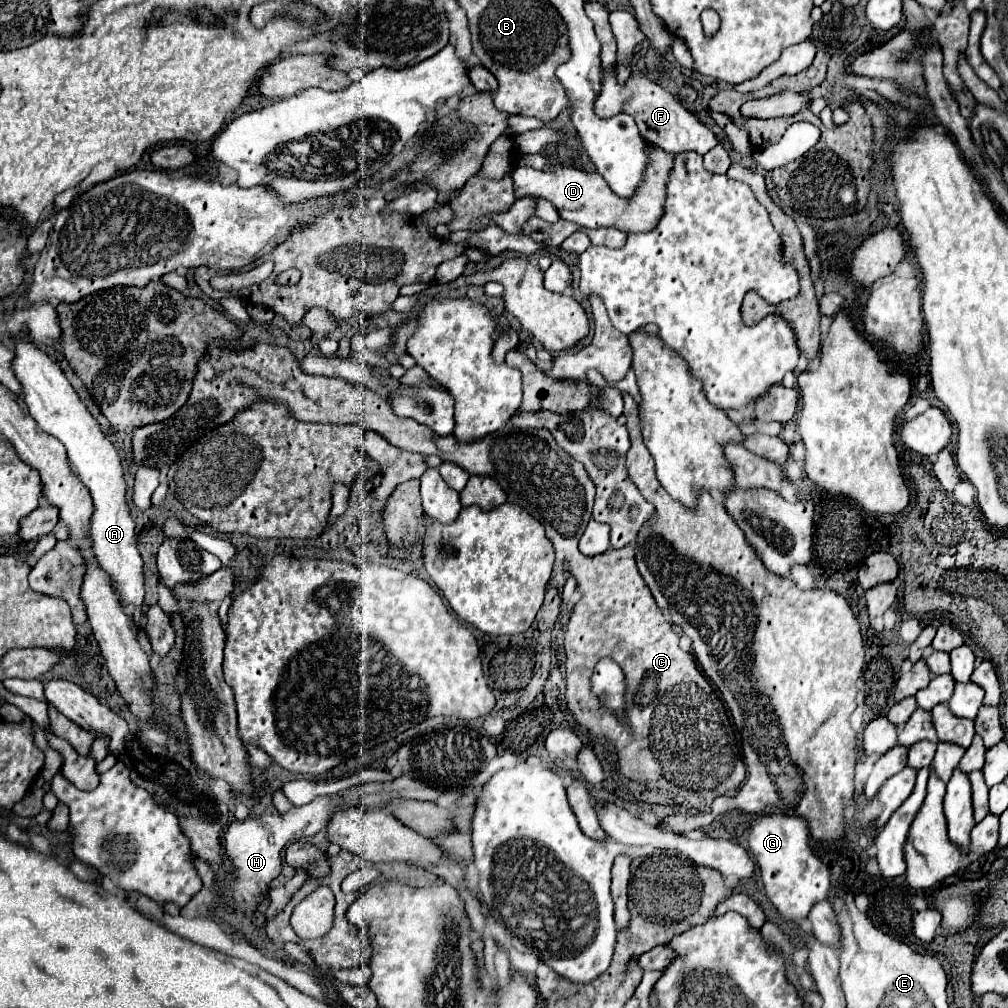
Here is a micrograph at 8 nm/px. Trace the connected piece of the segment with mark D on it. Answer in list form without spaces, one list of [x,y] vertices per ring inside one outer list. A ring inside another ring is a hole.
[[[648,147],[648,155],[652,163],[648,165],[644,183],[640,185],[640,191],[632,197],[632,201],[620,199],[610,191],[610,187],[604,183],[604,179],[598,173],[580,171],[576,167],[566,165],[554,165],[550,171],[538,171],[532,167],[516,167],[512,171],[514,179],[514,191],[516,197],[534,197],[534,199],[546,199],[552,205],[556,205],[562,219],[572,221],[580,227],[598,229],[598,227],[616,227],[620,231],[648,231],[660,221],[660,213],[664,209],[664,183],[668,177],[668,171],[672,167],[672,155],[666,151],[660,151],[658,147]]]

